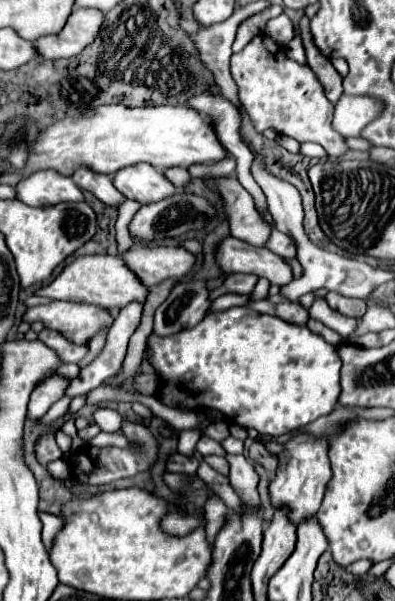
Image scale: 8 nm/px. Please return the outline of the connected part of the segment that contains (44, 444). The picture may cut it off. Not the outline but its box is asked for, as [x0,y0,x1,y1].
[35,435,63,465]

